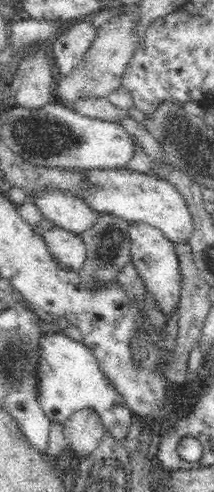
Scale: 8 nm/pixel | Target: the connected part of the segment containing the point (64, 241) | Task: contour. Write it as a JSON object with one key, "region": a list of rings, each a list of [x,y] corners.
{"region":[[[53,227],[43,231],[42,240],[50,257],[67,272],[79,272],[86,259],[86,248],[81,242],[80,235],[68,230]]]}

